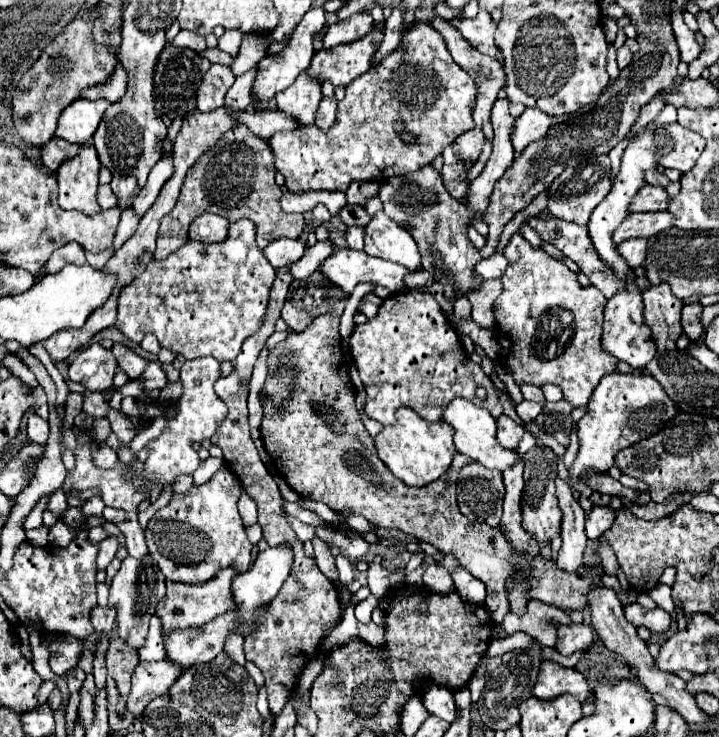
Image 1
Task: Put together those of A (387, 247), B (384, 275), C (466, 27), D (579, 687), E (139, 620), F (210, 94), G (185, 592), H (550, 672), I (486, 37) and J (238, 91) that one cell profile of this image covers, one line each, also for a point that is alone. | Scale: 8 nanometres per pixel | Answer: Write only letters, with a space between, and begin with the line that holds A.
A
B
C I
D H
E
F
G
J

